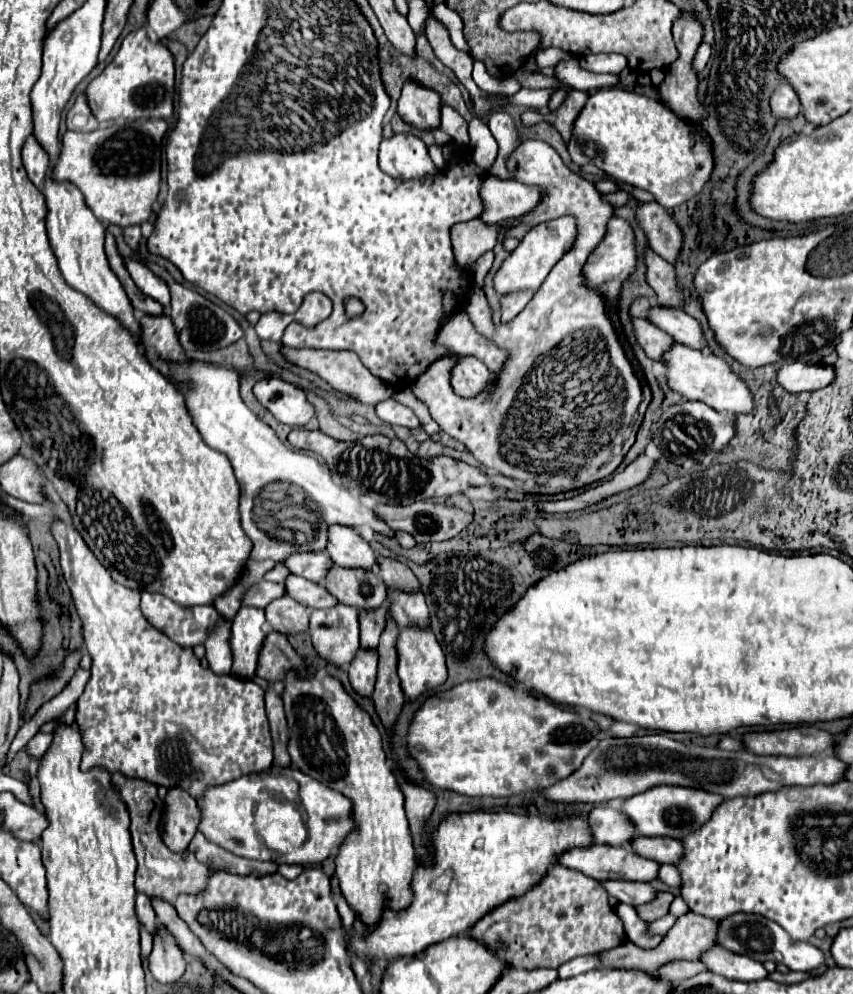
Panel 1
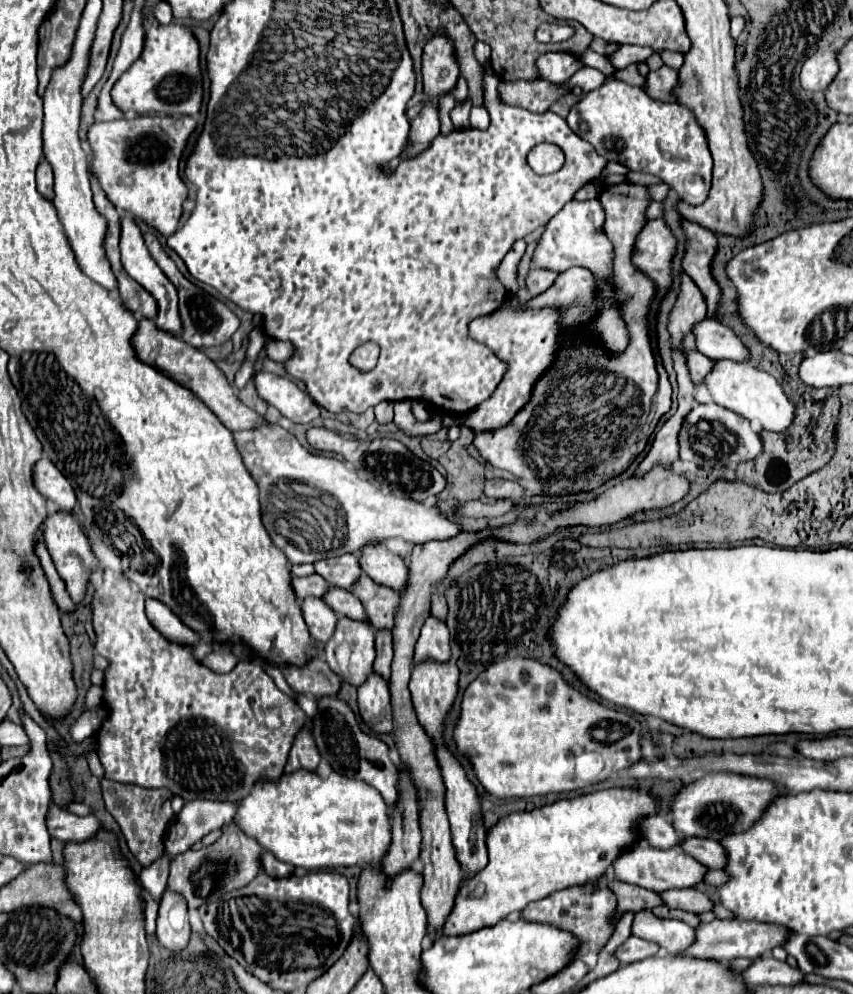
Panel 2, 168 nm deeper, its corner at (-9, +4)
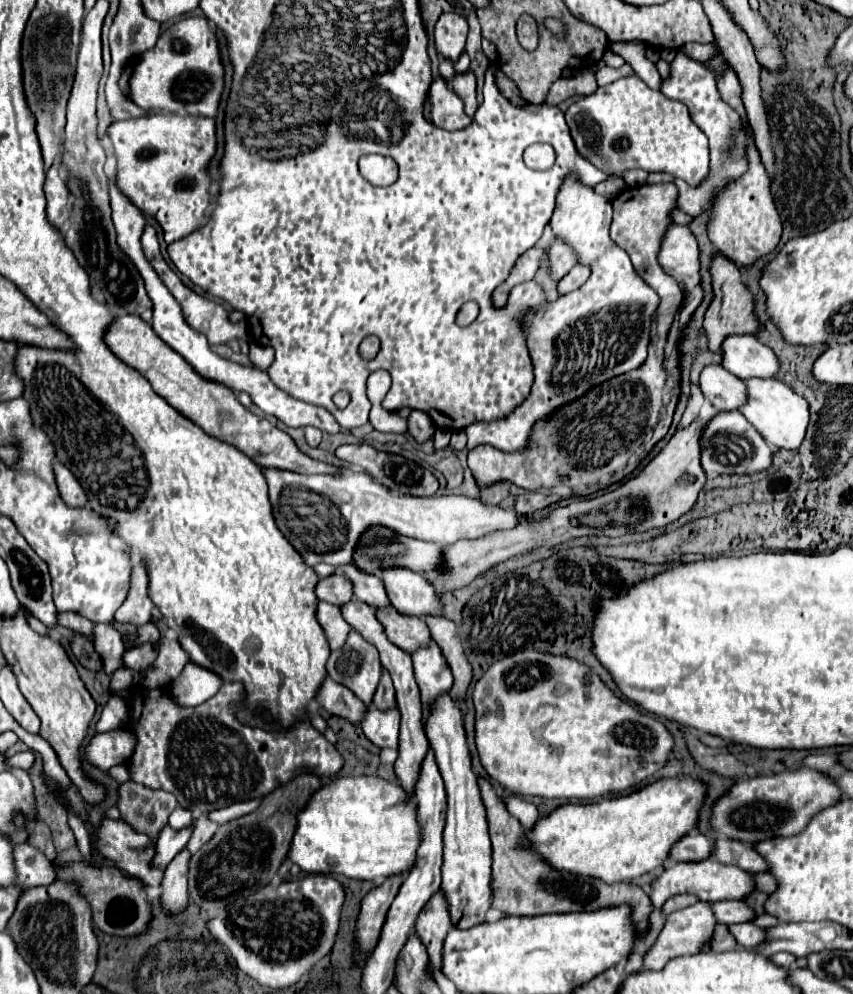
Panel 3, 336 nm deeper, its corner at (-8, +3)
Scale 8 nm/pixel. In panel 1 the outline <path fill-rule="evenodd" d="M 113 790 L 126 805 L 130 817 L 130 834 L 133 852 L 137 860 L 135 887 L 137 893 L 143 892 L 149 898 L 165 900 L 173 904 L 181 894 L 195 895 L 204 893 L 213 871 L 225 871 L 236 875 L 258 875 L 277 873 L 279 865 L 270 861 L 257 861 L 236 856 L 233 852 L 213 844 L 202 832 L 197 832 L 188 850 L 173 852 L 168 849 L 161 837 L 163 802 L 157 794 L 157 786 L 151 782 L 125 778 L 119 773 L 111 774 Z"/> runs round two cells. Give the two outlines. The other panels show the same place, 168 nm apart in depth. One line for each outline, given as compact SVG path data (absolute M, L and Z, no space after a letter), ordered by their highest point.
M119 773L111 774L113 790L121 802L126 805L130 817L130 834L133 852L137 860L135 887L137 893L143 892L149 898L165 900L173 904L181 894L195 895L204 893L213 871L197 860L194 854L186 850L173 852L168 849L161 837L163 802L157 794L157 786L151 782L125 778Z
M197 832L191 840L188 851L197 860L208 865L212 871L225 871L236 875L258 875L277 873L279 865L270 861L257 861L236 856L233 852L213 844L202 832Z

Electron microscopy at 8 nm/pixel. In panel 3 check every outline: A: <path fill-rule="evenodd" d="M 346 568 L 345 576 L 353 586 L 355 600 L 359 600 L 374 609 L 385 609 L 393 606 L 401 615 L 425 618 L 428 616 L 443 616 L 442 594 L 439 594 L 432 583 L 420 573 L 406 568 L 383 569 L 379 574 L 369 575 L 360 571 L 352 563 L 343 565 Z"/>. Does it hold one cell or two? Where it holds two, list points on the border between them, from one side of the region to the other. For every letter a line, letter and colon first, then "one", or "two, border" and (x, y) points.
A: two, border (379, 574), (385, 590), (391, 605)

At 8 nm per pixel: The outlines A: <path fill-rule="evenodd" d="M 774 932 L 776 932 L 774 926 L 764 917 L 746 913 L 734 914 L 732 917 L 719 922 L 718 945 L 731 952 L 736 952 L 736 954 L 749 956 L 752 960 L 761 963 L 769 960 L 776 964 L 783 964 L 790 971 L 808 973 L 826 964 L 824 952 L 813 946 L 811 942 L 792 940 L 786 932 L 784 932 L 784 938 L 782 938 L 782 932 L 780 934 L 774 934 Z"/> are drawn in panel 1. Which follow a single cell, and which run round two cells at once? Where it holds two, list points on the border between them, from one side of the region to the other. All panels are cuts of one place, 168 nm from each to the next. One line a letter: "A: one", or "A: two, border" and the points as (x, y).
A: one

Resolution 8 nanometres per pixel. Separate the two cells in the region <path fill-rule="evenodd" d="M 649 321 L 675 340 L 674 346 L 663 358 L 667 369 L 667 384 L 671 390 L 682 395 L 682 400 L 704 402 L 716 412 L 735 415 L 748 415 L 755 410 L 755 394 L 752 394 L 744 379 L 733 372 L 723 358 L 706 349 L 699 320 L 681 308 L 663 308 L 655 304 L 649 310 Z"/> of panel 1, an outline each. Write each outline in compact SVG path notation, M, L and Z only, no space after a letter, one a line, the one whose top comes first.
M655 304L649 310L649 321L670 334L675 343L693 350L706 350L701 322L681 308L663 308Z
M674 343L663 358L667 369L667 384L671 390L682 395L682 400L704 402L716 412L735 415L748 415L755 410L755 394L752 394L744 379L712 351L693 350Z

